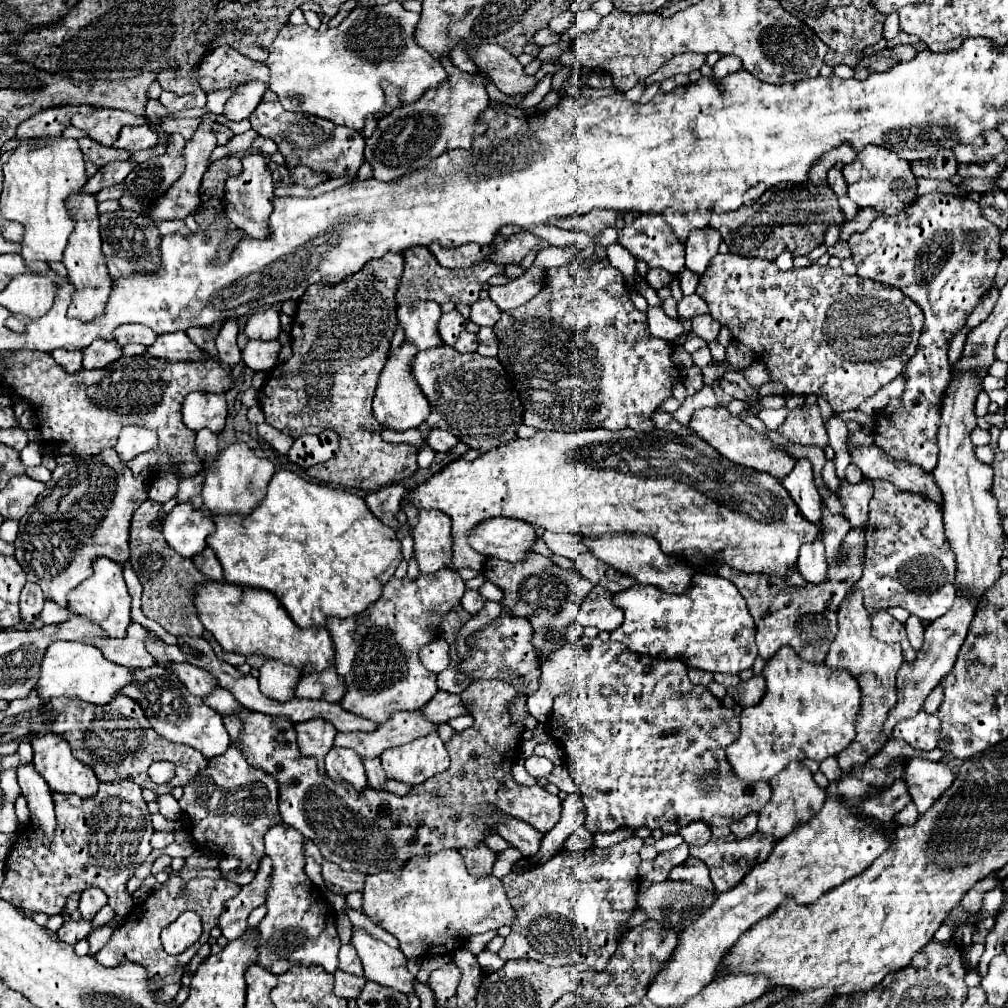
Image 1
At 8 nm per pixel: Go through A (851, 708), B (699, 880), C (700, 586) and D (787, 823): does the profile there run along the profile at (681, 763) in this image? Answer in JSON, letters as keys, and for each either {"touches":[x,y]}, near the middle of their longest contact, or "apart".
{"A":{"touches":[730,764]},"B":"apart","C":{"touches":[648,654]},"D":{"touches":[768,798]}}

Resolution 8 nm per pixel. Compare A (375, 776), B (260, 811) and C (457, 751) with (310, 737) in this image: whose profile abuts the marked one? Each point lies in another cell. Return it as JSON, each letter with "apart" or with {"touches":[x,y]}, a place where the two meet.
{"A":"apart","B":"apart","C":{"touches":[303,755]}}

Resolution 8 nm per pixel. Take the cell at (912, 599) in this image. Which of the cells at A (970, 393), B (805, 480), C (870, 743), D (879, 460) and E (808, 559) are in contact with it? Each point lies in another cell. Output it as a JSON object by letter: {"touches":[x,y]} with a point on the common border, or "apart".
{"A":{"touches":[950,549]},"B":"apart","C":{"touches":[862,600]},"D":{"touches":[925,498]},"E":"apart"}

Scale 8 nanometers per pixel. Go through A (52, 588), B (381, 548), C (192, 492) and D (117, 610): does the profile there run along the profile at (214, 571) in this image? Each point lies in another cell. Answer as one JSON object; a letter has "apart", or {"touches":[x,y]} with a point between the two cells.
{"A":"apart","B":{"touches":[218,561]},"C":"apart","D":"apart"}

